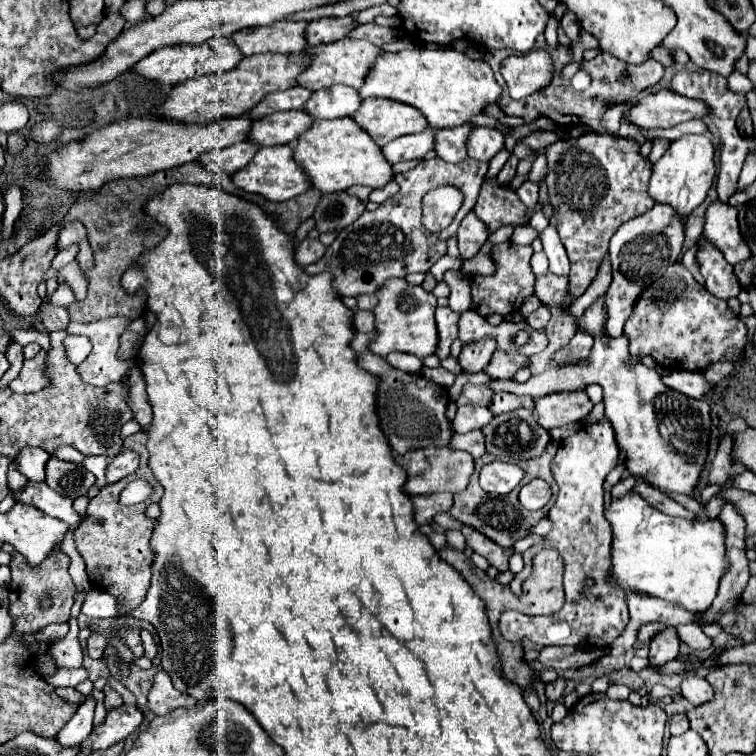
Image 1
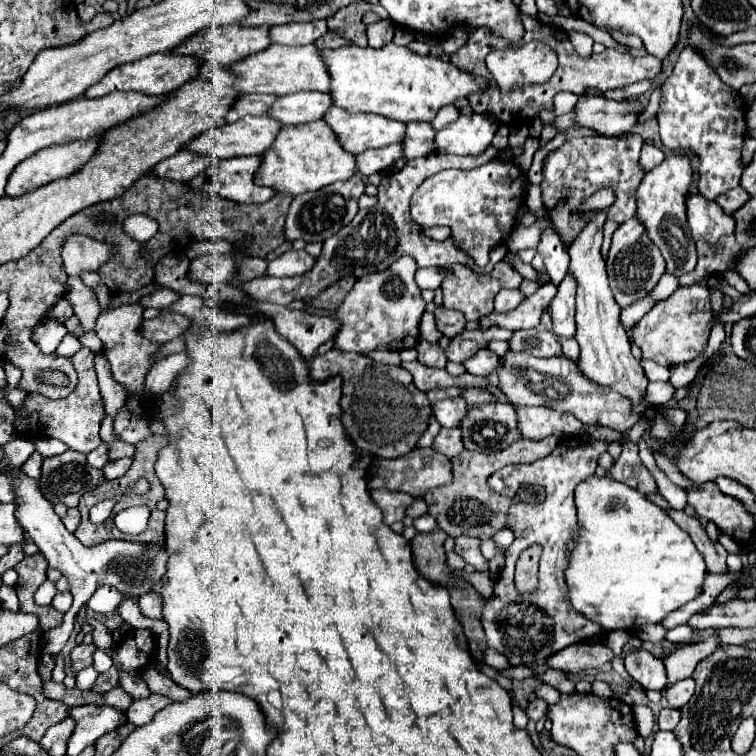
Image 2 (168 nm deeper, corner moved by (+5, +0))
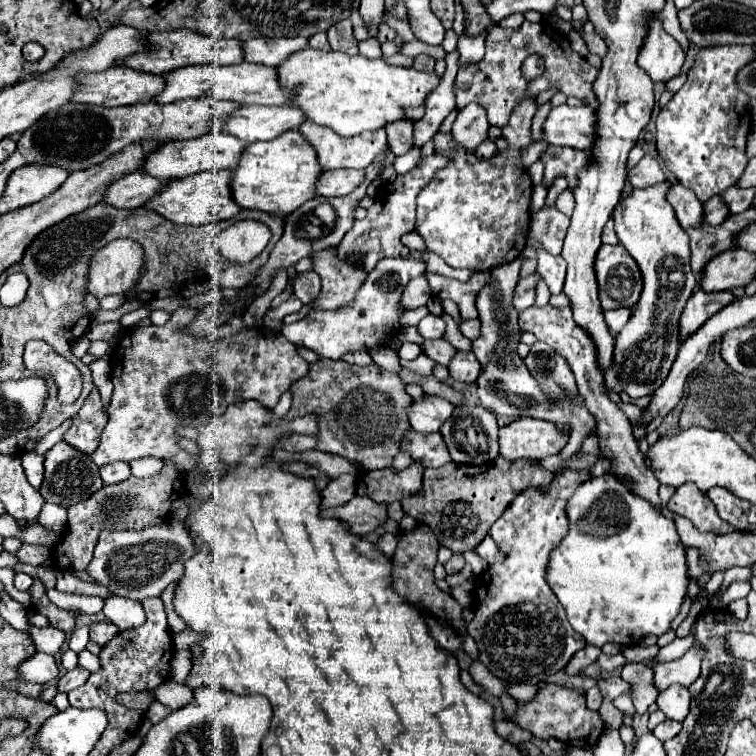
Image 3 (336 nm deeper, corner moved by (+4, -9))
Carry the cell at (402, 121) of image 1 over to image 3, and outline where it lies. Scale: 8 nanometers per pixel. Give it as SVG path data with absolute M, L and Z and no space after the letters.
M306 121L306 123L302 123L298 127L298 131L316 149L316 157L320 161L320 169L322 171L332 171L332 169L364 169L366 165L372 163L372 159L378 153L382 153L388 147L384 129L376 129L372 133L358 133L356 137L340 137L332 129L326 129L326 127L320 127L320 125L314 125L314 123Z

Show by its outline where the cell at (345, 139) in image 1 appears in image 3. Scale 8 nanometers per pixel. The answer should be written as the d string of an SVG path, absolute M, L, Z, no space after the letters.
M286 131L272 141L258 141L244 147L238 165L232 169L232 199L242 209L274 213L286 219L304 201L314 197L314 187L320 175L320 165L314 149L298 131Z

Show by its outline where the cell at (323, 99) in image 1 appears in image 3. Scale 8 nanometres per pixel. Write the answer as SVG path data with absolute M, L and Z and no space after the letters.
M242 105L228 117L222 125L222 131L238 137L244 143L270 141L284 131L296 129L304 123L300 109L292 107L262 107L262 105Z

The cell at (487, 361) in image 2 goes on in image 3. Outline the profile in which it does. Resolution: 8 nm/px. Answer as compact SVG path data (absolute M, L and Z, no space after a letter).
M458 351L456 357L452 357L448 369L450 369L450 377L462 383L474 383L480 375L480 363L472 353L466 351Z

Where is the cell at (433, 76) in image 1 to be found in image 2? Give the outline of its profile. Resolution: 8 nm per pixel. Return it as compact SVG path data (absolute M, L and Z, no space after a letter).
M393 42L381 48L345 46L323 50L323 58L331 74L331 96L335 106L347 112L373 112L399 122L433 122L439 108L455 104L471 92L483 92L489 86L483 76L463 72L451 62L443 62L429 54L421 56Z

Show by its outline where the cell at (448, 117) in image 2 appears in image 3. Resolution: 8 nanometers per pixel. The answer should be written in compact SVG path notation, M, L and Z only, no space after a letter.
M415 147L407 154L397 157L394 161L394 168L398 174L406 174L417 164L421 154L421 148Z

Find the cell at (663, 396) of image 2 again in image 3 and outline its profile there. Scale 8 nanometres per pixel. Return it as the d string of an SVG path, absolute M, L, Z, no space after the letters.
M520 257L510 261L510 263L492 267L488 285L484 285L484 289L480 289L480 293L476 295L478 319L482 325L480 337L476 341L472 341L472 353L476 355L476 359L480 361L480 367L482 367L482 373L476 381L478 397L480 397L480 403L496 415L508 415L508 417L528 415L528 417L544 419L544 421L550 421L556 425L568 423L572 427L570 441L558 453L558 457L570 459L572 455L578 453L578 447L582 445L584 437L588 437L596 431L596 421L588 413L588 409L584 407L584 401L580 395L578 395L578 407L572 407L572 405L552 407L552 405L548 405L548 401L544 399L544 393L540 391L534 377L526 369L524 361L520 361L520 357L516 353L514 339L520 339L520 327L518 327L518 311L512 305L512 291L514 291L516 281L520 279L520 267L522 267Z

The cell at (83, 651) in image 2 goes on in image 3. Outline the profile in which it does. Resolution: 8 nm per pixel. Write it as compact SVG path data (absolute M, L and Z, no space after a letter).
M76 667L74 671L68 671L64 677L60 677L60 681L58 681L56 689L58 689L58 691L68 693L68 691L72 691L72 689L76 689L76 687L84 685L84 683L88 681L88 677L90 677L90 671L82 669L82 667Z

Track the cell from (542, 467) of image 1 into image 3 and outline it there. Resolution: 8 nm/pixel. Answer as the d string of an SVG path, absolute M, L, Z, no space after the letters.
M502 457L484 465L458 465L448 463L438 469L424 471L424 485L418 495L400 501L406 515L424 521L440 545L454 553L474 549L490 531L494 521L504 513L510 501L528 487L548 485L554 473L534 465L532 461L506 461Z

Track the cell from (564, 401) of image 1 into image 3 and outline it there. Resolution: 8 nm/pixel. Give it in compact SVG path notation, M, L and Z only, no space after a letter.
M520 417L500 429L500 457L508 461L556 455L566 443L568 437L554 423L532 417Z

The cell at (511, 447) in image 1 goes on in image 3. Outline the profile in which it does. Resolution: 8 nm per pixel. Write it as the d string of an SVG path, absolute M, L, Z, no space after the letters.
M458 405L456 413L440 427L444 443L448 445L454 463L482 465L494 461L498 455L498 423L496 415L482 405Z

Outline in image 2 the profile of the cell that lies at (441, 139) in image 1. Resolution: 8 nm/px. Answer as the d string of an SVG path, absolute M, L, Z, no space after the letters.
M409 122L407 124L407 136L403 140L403 158L413 160L419 156L429 156L431 152L435 152L435 128L427 122L427 124L419 124L419 122Z

